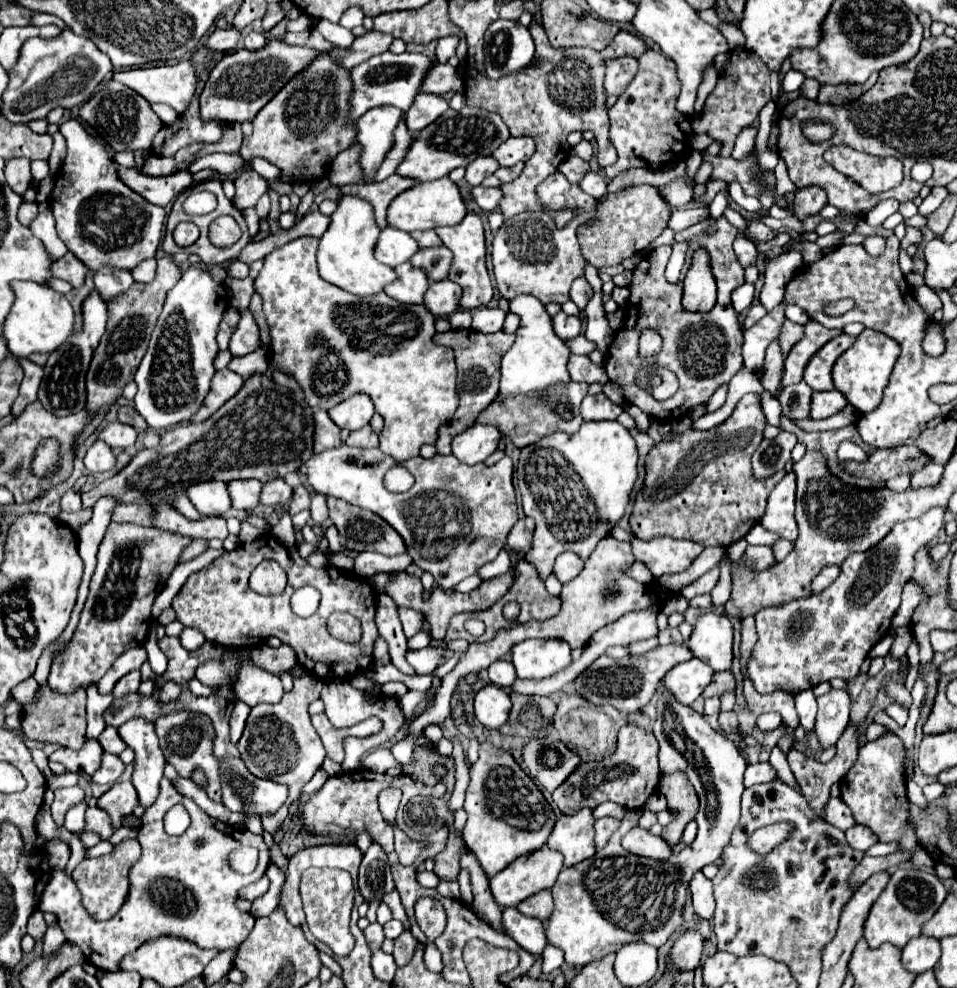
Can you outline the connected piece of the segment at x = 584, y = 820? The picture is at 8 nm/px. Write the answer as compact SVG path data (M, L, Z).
M590 808L576 812L574 816L562 816L548 840L550 850L558 850L564 856L564 866L576 866L582 860L594 856L594 816Z

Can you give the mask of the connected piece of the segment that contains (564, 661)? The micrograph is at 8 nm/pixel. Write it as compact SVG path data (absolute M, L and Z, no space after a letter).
M526 640L512 648L512 662L518 678L548 678L572 662L570 646L562 640Z

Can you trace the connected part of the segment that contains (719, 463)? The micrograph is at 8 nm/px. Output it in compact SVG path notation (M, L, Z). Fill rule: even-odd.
M746 394L734 408L732 416L724 424L710 430L694 430L688 416L678 420L672 428L676 432L676 438L656 444L646 458L646 482L636 496L636 504L630 516L632 532L636 534L636 538L650 540L654 536L670 536L694 540L702 546L722 548L728 548L736 540L744 538L746 532L762 518L772 488L784 476L784 472L772 476L770 480L754 480L750 476L750 456L764 438L764 426L766 416L762 410L762 398L758 394Z

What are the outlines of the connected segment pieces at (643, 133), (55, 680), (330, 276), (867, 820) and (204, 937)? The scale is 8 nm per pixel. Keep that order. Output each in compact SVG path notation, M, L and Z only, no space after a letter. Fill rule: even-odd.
M648 50L640 56L640 70L626 86L614 108L610 108L610 140L618 150L618 160L606 166L606 176L612 180L628 168L660 170L684 160L692 152L692 120L676 110L678 78L674 76L674 62L660 52Z
M138 524L108 526L108 532L98 550L98 566L90 582L90 594L80 614L78 628L64 654L56 656L48 678L50 690L72 694L80 688L96 684L128 648L142 646L150 630L150 612L156 596L176 568L182 550L190 544L174 532L144 528Z
M342 196L338 202L338 210L332 214L332 222L318 246L318 270L320 276L356 296L372 296L382 292L390 282L398 280L398 274L380 264L374 258L374 246L378 242L380 228L374 220L374 210L366 200L358 200L356 196Z
M888 730L874 742L866 742L858 748L858 758L848 774L840 782L840 798L848 804L858 824L868 826L880 842L898 842L900 852L910 852L912 866L934 866L934 860L918 846L914 836L914 828L908 824L908 796L906 796L906 780L902 774L902 760L906 748L902 740Z
M162 780L158 800L152 808L146 808L142 816L138 842L142 846L142 858L130 870L128 898L120 912L110 920L94 920L86 912L76 884L64 870L52 872L46 890L40 896L40 911L52 912L58 918L68 942L74 942L90 964L100 970L116 972L126 954L160 936L184 938L200 948L226 950L234 948L250 934L254 916L236 908L236 900L238 890L258 880L268 868L268 848L262 836L256 836L250 830L238 830L236 826L208 816L192 798L178 794L170 780ZM174 804L182 804L192 818L182 836L168 836L164 832L164 814ZM240 846L256 846L260 852L260 862L248 876L236 874L228 864L230 852Z

